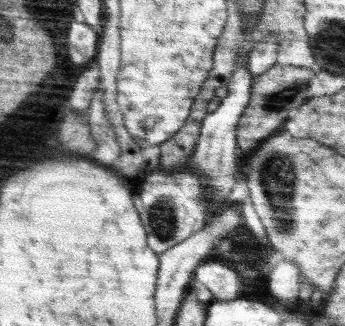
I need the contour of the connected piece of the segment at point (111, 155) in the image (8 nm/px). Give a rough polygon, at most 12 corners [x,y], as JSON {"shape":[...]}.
{"shape":[[99,86],[87,112],[96,148],[89,159],[110,167],[120,156]]}

